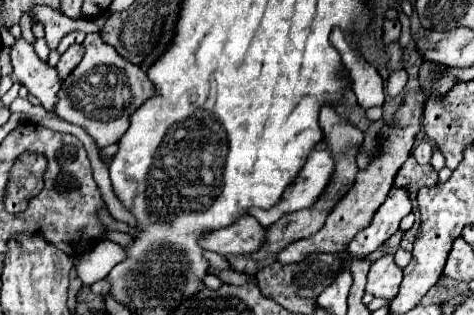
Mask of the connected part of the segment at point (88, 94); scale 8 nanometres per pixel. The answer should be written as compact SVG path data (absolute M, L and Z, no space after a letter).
M99 33L87 35L83 47L83 61L63 81L63 91L59 91L55 113L65 121L83 127L99 147L107 147L117 143L123 131L129 129L129 115L133 115L135 109L139 109L147 99L155 97L155 85L143 69L115 55L115 49L107 47Z

